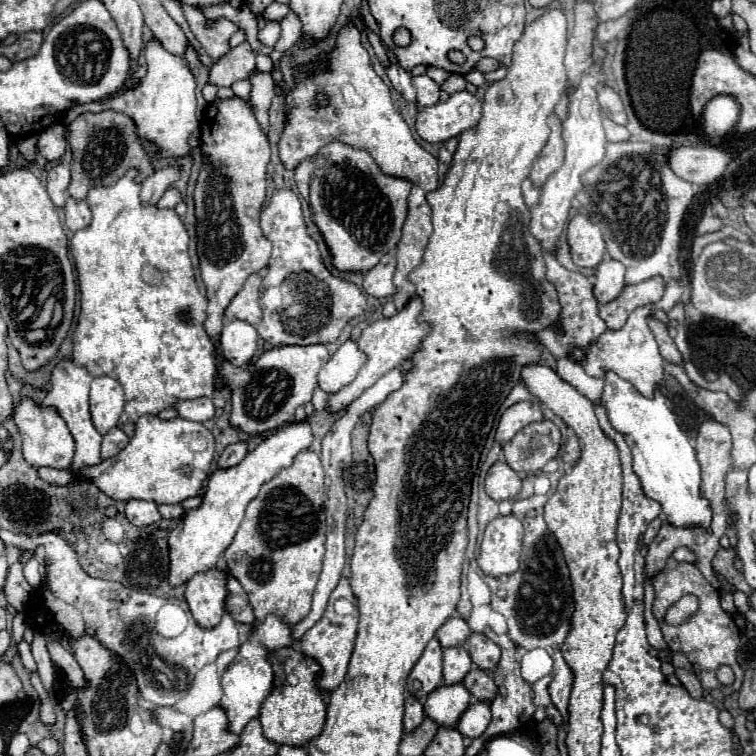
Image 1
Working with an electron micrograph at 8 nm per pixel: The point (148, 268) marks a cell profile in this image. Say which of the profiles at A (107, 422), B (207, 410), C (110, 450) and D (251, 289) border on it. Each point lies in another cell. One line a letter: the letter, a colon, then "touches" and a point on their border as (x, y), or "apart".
A: touches (113, 377)
B: touches (191, 399)
C: touches (124, 432)
D: apart

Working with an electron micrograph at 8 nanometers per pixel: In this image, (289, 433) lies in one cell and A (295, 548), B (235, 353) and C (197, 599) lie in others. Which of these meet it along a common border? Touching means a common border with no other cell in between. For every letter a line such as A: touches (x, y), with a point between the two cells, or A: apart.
A: touches (256, 495)
B: apart
C: touches (202, 571)

